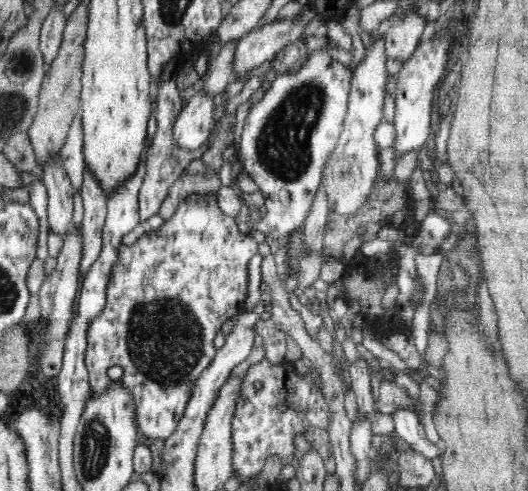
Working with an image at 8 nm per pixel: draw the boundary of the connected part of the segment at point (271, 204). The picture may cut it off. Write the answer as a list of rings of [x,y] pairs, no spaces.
[[[326,50],[308,53],[302,68],[292,77],[277,77],[265,91],[262,99],[253,104],[245,118],[237,153],[248,175],[258,184],[258,190],[266,198],[266,215],[253,219],[256,230],[276,241],[285,240],[307,218],[321,185],[323,165],[340,137],[347,114],[351,89],[350,67],[334,61]]]

